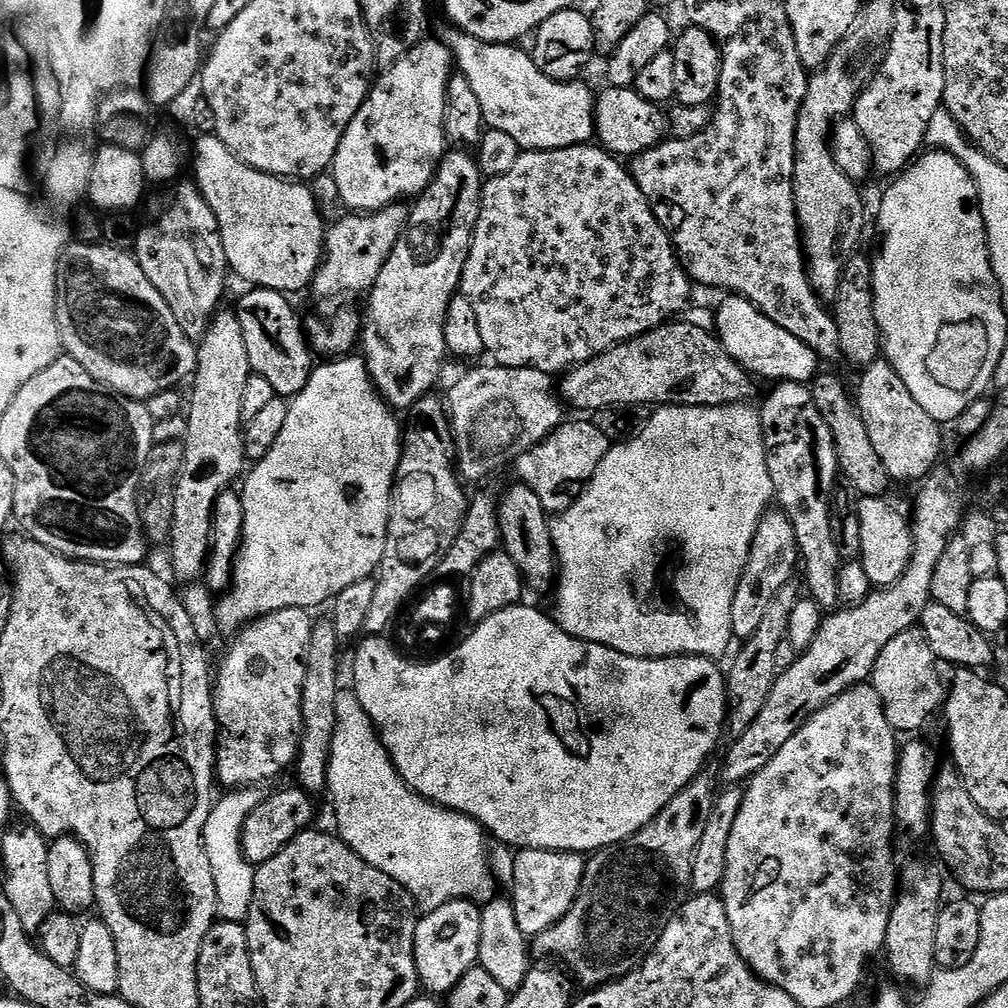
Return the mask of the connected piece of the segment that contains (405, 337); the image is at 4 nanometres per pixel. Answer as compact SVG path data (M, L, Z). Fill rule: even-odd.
M468 150L452 151L445 155L436 177L432 179L432 185L411 205L408 229L398 246L394 246L386 266L382 266L382 274L378 274L376 285L367 297L368 316L366 312L366 323L362 328L362 356L380 395L396 410L413 408L435 389L432 387L440 380L444 356L449 355L444 329L446 316L450 302L461 291L466 258L470 254L476 223L480 217L486 180L480 171L477 157L473 153L471 156Z

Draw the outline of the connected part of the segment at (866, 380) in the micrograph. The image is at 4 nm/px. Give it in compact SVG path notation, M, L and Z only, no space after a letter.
M887 358L875 360L865 365L860 376L860 385L854 388L856 409L862 414L862 422L866 422L866 434L870 434L870 442L882 464L886 466L889 477L896 480L920 480L928 476L936 468L940 455L944 452L944 432L941 421L930 418L922 406L910 394L910 386L902 382L898 370Z

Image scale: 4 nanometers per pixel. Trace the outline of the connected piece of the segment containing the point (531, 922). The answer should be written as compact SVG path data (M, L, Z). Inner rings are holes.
M526 848L515 853L516 861L512 864L512 893L510 899L514 906L514 914L518 914L518 926L522 926L529 938L541 936L547 928L552 928L563 918L580 893L584 877L585 857L578 852L551 852Z

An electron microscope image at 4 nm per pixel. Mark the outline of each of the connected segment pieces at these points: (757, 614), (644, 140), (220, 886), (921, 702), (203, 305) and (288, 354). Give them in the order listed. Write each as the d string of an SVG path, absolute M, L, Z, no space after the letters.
M769 510L758 522L758 530L754 534L752 549L748 555L748 565L744 568L742 578L738 582L738 590L734 594L734 610L730 614L732 634L737 641L743 642L758 630L762 618L766 618L766 610L770 610L770 602L782 590L782 586L793 583L801 563L798 550L798 538L794 538L794 526L785 512Z
M605 87L604 93L596 96L595 139L605 152L611 152L617 158L631 158L639 152L656 147L669 135L670 120L661 105L642 98L635 87Z
M253 786L232 790L224 795L228 796L221 800L219 797L212 805L212 813L204 831L204 849L214 870L219 919L244 922L248 919L248 911L254 898L256 868L248 859L242 841L248 816L260 805L262 792L259 787Z
M918 629L903 631L879 654L870 683L883 702L887 721L893 729L904 734L920 729L943 703L946 686L938 674L939 661L936 659L924 633Z
M176 182L165 187L152 201L147 201L143 223L136 239L134 255L146 278L166 298L178 326L193 342L203 340L216 313L221 311L220 299L228 284L230 269L220 222L208 200L195 183Z
M253 287L244 296L244 337L246 338L246 354L250 358L250 366L255 375L266 378L270 386L274 386L277 397L295 398L310 382L314 367L313 349L310 347L302 320L296 317L287 295L269 288Z

